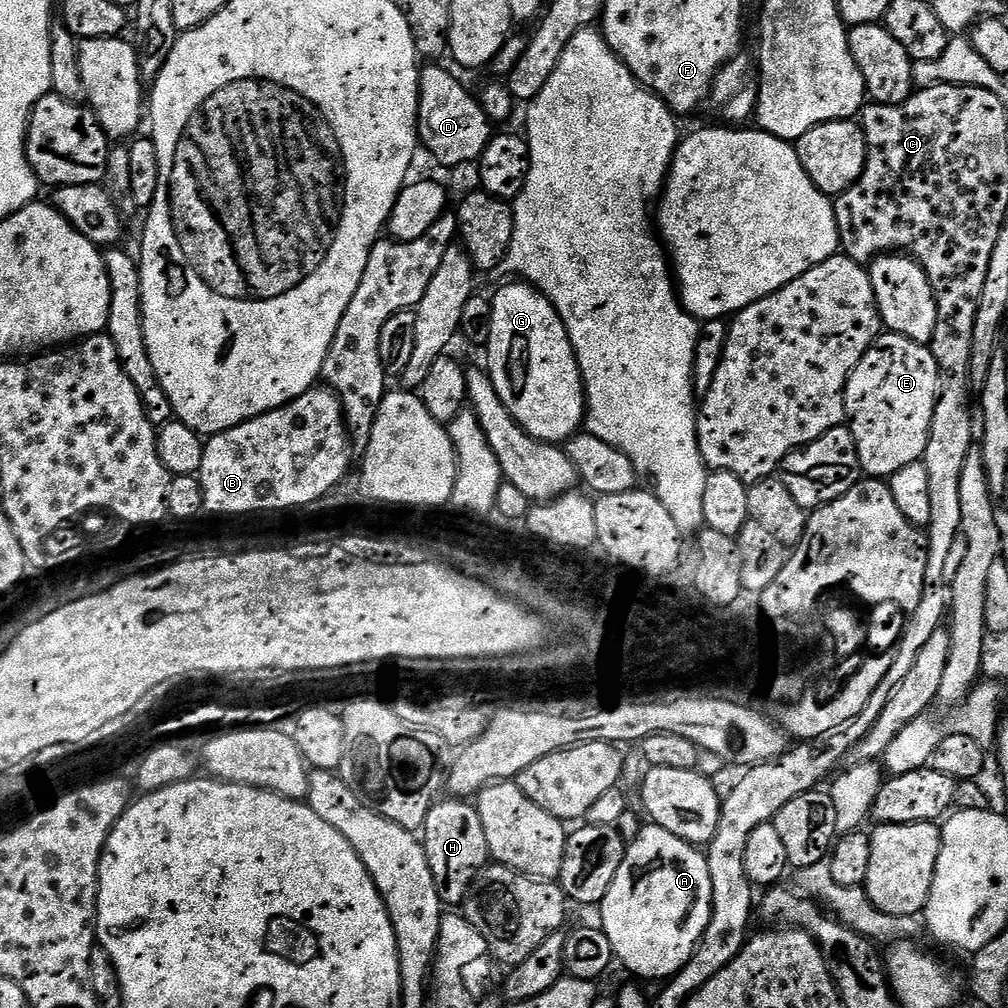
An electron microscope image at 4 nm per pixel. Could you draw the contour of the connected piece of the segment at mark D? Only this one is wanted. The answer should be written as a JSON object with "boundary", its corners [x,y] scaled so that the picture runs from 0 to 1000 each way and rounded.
{"boundary":[[[422,66],[417,72],[417,121],[415,124],[415,139],[418,144],[425,146],[425,151],[437,163],[444,167],[452,167],[455,163],[475,160],[480,152],[480,146],[490,134],[489,120],[478,109],[475,98],[464,92],[464,87],[448,71],[440,67]]]}

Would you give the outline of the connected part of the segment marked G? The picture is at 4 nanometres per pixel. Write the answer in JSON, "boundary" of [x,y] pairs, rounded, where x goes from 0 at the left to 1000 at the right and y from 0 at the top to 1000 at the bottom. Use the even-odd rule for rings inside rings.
{"boundary":[[[504,280],[487,295],[488,318],[486,335],[482,342],[484,361],[482,368],[488,374],[494,395],[506,407],[506,411],[517,425],[531,435],[546,440],[563,438],[576,428],[581,417],[581,398],[579,396],[579,373],[571,358],[571,349],[563,334],[562,323],[552,310],[550,303],[536,289],[523,280]]]}

